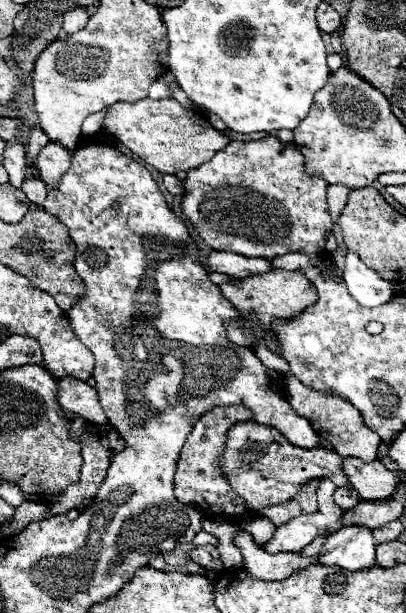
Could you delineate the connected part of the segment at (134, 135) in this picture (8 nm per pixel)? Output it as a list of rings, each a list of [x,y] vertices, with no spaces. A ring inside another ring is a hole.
[[[146,97],[134,103],[114,103],[104,117],[104,127],[134,155],[150,163],[160,173],[196,169],[230,143],[228,135],[210,125],[206,113],[186,109],[176,99],[154,101]]]

